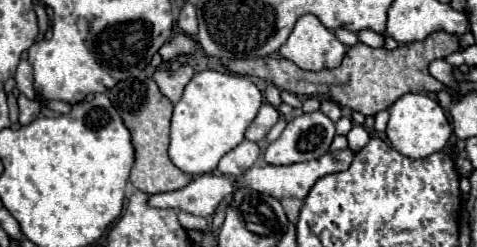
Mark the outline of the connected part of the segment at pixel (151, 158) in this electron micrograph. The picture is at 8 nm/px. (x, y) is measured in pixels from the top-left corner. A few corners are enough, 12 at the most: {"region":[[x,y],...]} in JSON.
{"region":[[147,80],[119,82],[131,130],[131,184],[147,194],[189,184],[167,156],[173,104]]}

